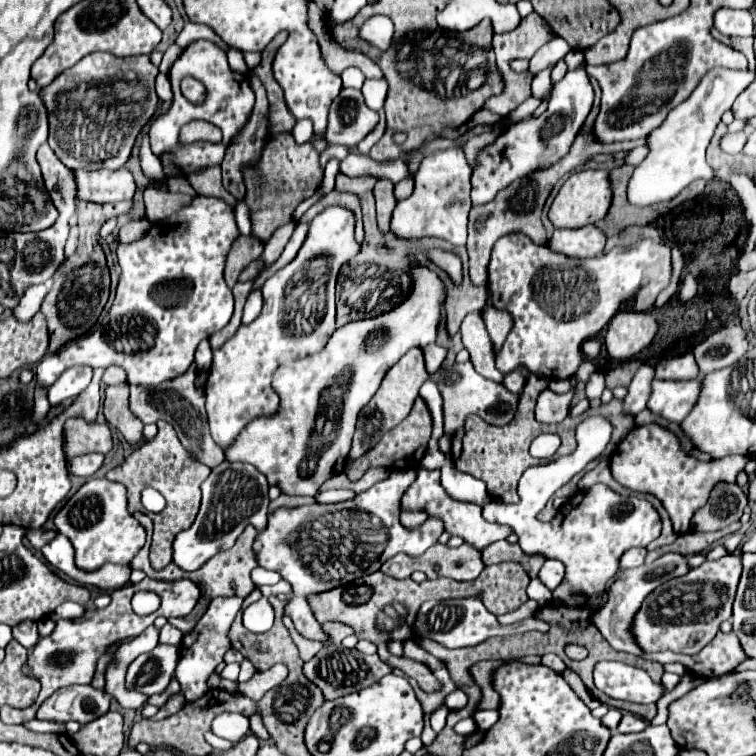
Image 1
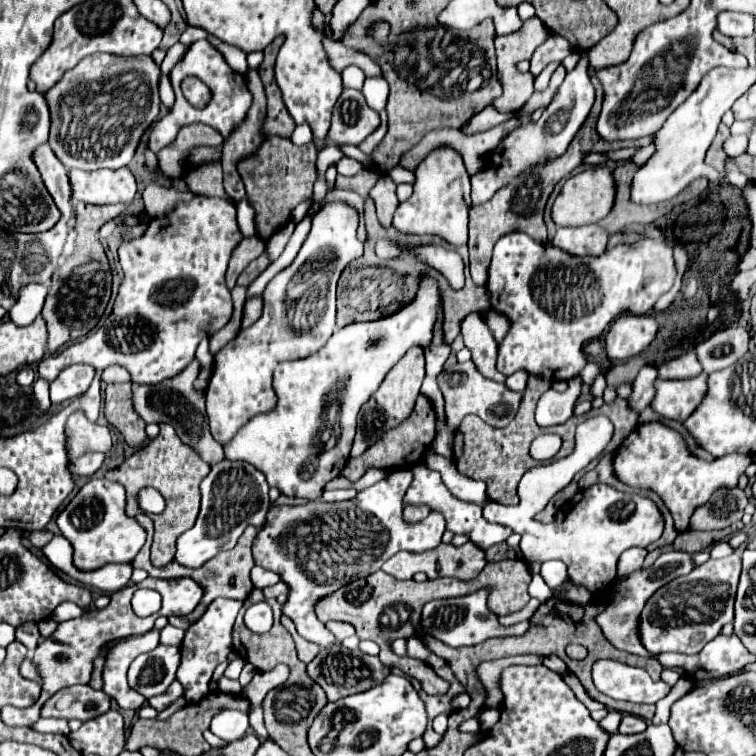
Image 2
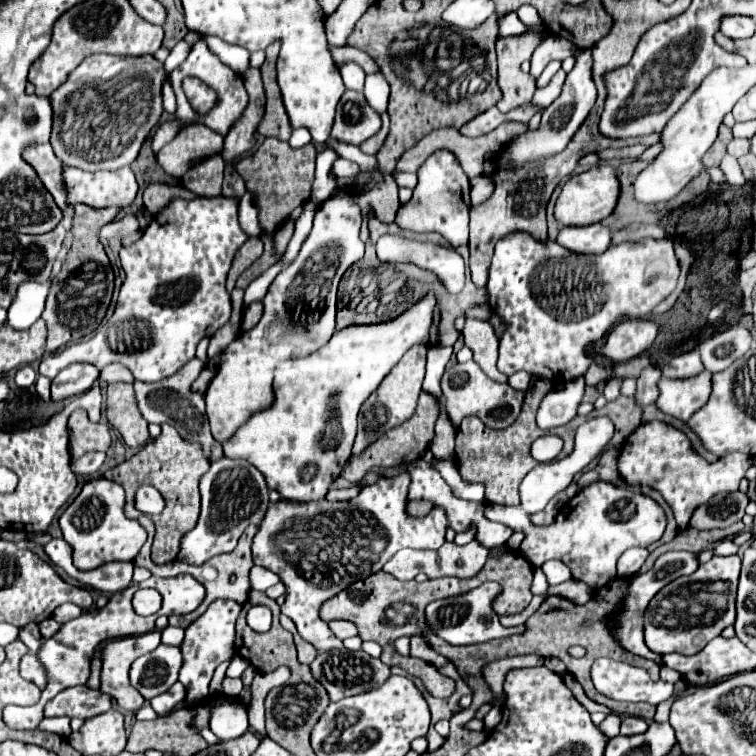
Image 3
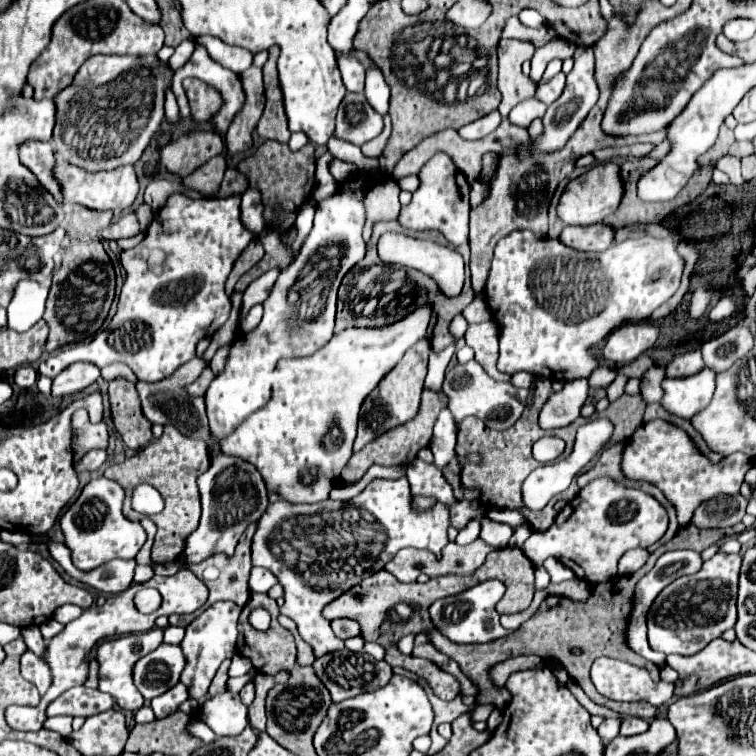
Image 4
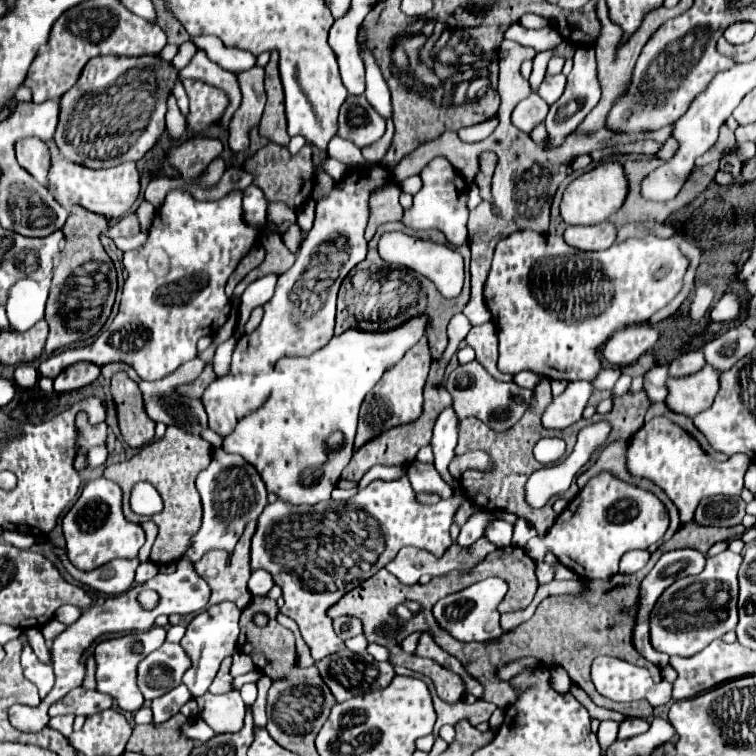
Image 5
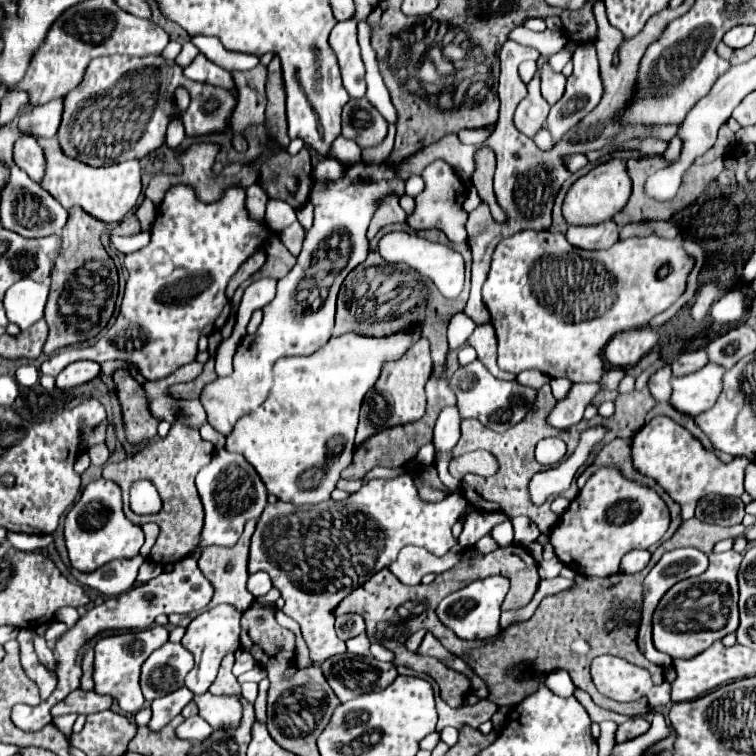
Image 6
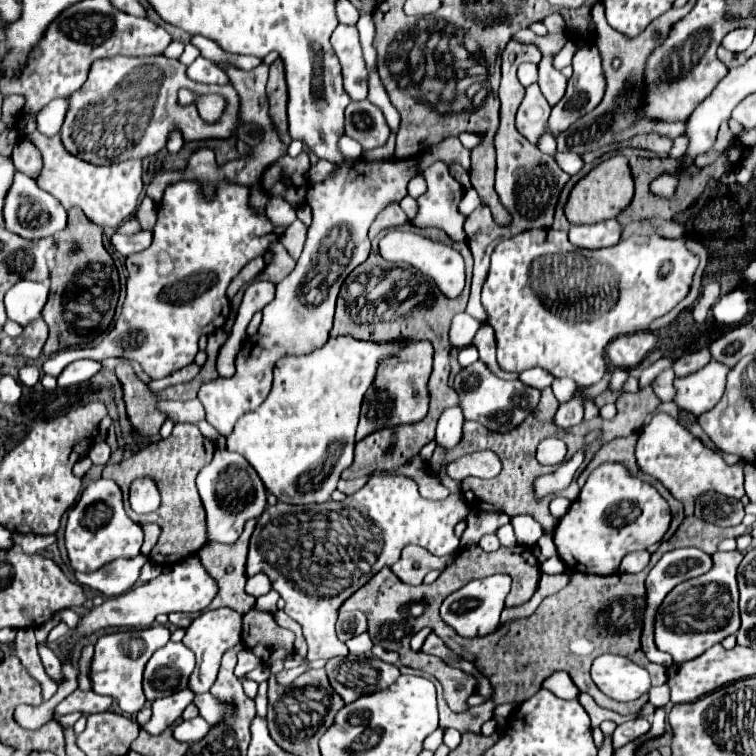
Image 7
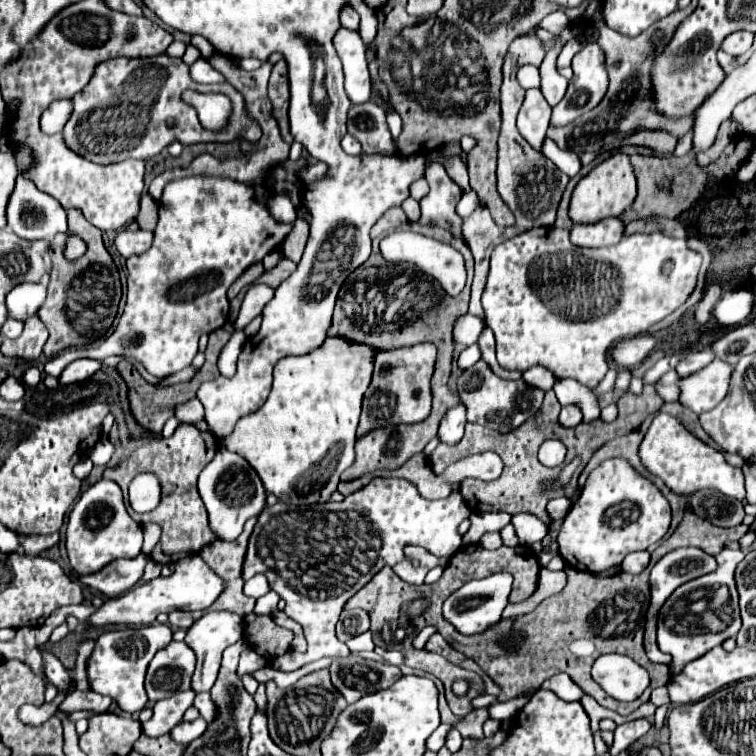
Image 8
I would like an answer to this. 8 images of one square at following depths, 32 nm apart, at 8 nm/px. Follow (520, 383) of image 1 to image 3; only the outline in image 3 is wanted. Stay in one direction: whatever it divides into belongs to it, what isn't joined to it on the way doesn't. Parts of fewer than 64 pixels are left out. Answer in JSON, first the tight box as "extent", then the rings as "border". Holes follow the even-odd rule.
{"extent":[508,372,530,390],"border":[[[516,372],[508,378],[508,384],[514,388],[514,390],[526,390],[528,388],[528,382],[530,382],[530,374],[528,372]]]}

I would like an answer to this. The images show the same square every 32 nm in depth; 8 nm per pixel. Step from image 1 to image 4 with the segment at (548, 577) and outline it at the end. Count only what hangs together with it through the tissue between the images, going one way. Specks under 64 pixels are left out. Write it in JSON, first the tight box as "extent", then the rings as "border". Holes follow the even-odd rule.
{"extent":[544,558,574,582],"border":[[[548,558],[544,562],[544,568],[550,574],[550,582],[564,582],[564,580],[574,578],[574,574],[562,562],[558,562],[556,558]]]}

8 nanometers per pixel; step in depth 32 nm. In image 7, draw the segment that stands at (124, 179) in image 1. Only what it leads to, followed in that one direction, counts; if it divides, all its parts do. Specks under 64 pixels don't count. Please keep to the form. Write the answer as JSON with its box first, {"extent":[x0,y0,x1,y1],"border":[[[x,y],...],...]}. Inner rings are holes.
{"extent":[20,120,142,228],"border":[[[32,120],[28,122],[26,130],[20,134],[30,138],[42,152],[44,168],[38,178],[38,186],[50,192],[66,210],[72,206],[78,206],[84,210],[84,214],[92,222],[100,226],[110,226],[110,228],[118,228],[130,214],[134,214],[138,206],[138,196],[142,192],[142,162],[140,160],[124,160],[112,166],[86,164],[84,160],[70,156],[62,148],[60,136],[48,138],[48,136],[38,134]]]}

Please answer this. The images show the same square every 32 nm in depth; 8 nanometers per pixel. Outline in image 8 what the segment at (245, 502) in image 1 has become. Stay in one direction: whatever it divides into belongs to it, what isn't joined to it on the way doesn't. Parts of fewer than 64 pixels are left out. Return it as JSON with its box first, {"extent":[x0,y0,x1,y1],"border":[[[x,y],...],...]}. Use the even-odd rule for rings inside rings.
{"extent":[198,448,266,542],"border":[[[220,448],[210,464],[200,472],[198,476],[198,492],[202,496],[202,502],[208,510],[208,522],[210,530],[216,534],[222,542],[232,542],[240,536],[242,526],[248,518],[260,516],[260,512],[266,506],[266,490],[262,486],[262,480],[258,474],[248,466],[248,462],[226,448]],[[214,472],[214,476],[210,476]],[[214,478],[214,482],[212,482]]]}

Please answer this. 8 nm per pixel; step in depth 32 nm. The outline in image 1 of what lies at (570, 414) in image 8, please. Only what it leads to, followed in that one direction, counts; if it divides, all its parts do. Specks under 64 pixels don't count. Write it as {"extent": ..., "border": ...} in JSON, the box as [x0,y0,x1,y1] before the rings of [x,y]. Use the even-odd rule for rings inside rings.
{"extent":[536,390,572,424],"border":[[[544,390],[536,402],[536,420],[544,422],[544,424],[562,422],[568,416],[570,400],[572,400],[572,392],[558,396],[552,390]]]}

